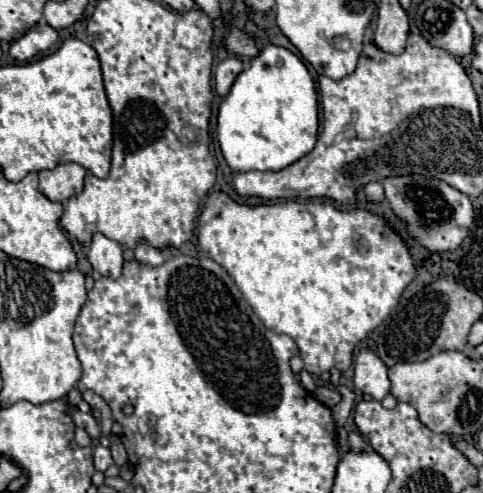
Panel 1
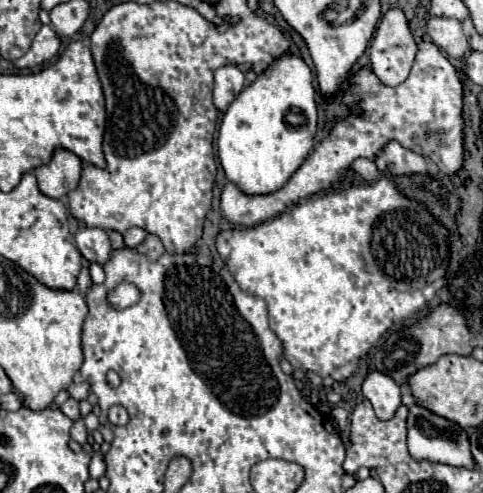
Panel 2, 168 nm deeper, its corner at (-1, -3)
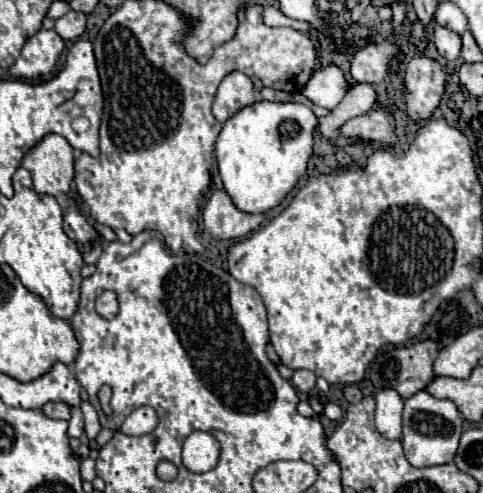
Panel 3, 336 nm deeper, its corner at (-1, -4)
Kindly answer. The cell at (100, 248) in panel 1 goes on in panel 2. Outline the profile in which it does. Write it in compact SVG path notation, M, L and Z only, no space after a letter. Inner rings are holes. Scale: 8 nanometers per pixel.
M77 229L75 245L91 263L103 265L111 255L111 243L103 229Z

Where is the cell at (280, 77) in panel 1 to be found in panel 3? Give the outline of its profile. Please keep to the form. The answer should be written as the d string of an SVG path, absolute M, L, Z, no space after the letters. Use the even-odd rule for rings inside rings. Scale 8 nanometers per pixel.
M257 100L231 116L215 143L215 159L223 186L243 212L265 212L277 206L305 174L313 154L317 116L301 102Z

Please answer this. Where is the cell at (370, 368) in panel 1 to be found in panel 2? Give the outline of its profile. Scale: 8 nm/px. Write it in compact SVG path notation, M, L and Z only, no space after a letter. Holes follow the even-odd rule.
M379 371L367 375L363 381L363 395L371 401L373 411L381 421L389 421L401 405L401 387Z

